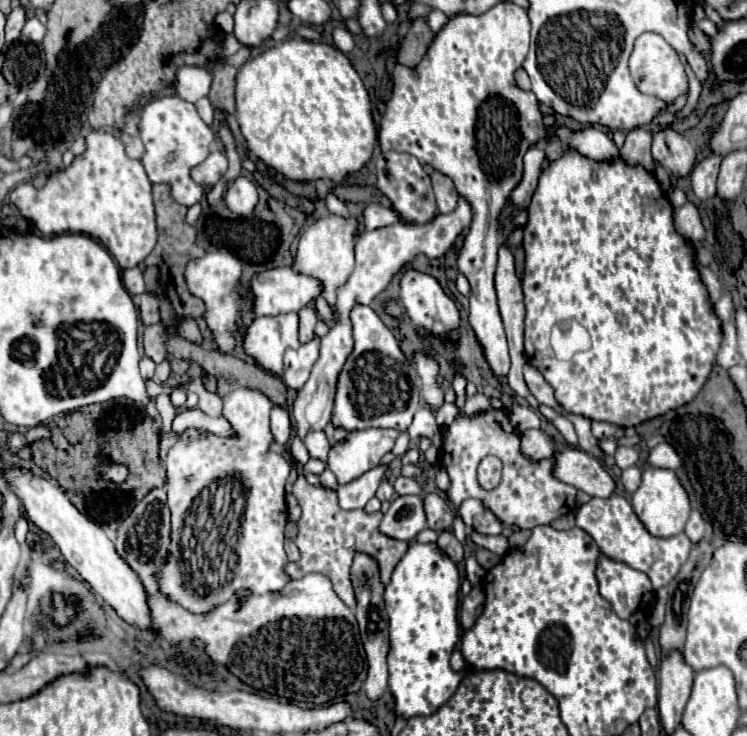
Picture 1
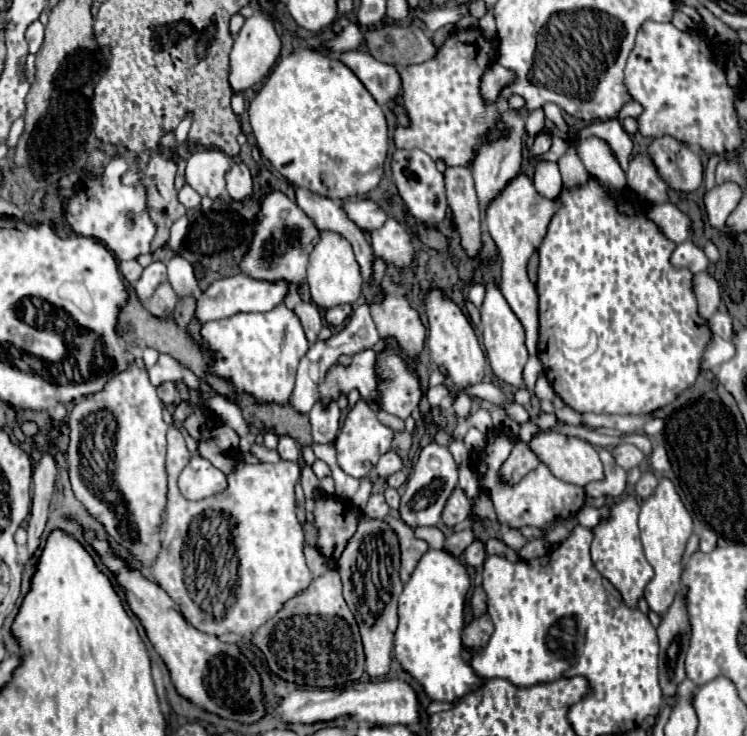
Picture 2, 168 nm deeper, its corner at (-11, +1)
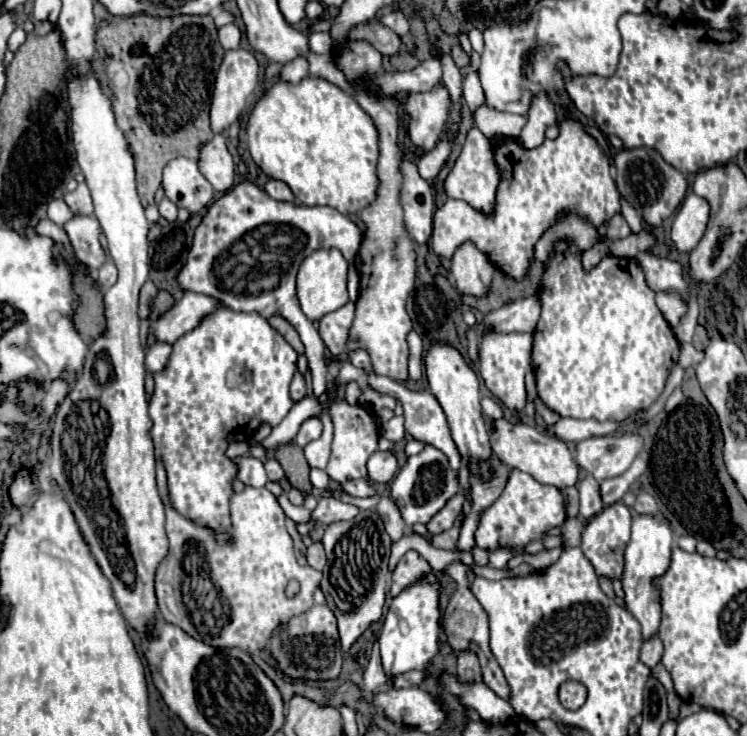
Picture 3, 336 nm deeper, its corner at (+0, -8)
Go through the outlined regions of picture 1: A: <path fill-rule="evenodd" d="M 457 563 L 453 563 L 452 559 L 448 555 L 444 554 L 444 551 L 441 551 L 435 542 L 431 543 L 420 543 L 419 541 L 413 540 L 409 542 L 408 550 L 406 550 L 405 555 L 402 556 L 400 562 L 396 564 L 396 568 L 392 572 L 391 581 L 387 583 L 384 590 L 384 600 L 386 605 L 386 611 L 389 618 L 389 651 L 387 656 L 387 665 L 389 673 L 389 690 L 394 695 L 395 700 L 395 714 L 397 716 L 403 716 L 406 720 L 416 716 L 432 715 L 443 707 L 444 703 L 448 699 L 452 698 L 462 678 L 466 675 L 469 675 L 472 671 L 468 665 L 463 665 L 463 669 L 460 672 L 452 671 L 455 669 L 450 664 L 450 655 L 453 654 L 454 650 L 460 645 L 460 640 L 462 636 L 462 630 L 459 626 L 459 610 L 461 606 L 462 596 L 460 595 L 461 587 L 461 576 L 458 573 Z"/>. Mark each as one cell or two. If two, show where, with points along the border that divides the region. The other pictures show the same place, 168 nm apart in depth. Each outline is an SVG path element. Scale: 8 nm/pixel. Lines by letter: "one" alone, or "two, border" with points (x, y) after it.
A: one

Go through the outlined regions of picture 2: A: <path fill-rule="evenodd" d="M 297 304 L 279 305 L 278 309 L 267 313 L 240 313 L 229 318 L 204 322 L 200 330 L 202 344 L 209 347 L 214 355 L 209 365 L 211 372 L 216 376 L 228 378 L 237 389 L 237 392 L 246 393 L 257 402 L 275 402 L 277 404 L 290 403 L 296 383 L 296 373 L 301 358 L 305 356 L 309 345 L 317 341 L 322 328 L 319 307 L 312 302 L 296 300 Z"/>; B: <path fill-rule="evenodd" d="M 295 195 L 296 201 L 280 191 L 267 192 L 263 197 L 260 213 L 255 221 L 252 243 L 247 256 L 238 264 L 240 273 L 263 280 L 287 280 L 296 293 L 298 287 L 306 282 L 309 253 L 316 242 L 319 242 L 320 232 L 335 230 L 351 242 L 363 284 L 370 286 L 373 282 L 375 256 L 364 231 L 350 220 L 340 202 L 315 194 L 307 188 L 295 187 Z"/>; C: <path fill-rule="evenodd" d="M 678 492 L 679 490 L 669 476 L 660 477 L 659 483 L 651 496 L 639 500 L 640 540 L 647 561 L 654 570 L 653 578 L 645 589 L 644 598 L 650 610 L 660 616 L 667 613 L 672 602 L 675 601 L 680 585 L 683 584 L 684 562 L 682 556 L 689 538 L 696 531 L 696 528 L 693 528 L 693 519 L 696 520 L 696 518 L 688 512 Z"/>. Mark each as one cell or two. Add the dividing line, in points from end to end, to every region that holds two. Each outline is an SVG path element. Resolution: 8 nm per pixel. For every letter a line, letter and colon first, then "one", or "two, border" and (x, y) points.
A: two, border (291, 305), (300, 321), (304, 335), (310, 343)
B: two, border (296, 201), (296, 205), (320, 231)
C: one

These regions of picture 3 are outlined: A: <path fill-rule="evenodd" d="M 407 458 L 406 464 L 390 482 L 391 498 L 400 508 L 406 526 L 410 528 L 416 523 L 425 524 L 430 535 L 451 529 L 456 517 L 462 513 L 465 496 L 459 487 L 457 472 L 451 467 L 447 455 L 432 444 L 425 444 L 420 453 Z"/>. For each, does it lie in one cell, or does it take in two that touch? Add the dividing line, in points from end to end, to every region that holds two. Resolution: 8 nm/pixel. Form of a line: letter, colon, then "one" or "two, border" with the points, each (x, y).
A: two, border (461, 491), (456, 492), (425, 524)

